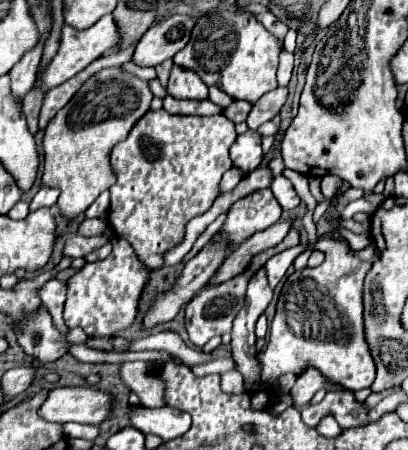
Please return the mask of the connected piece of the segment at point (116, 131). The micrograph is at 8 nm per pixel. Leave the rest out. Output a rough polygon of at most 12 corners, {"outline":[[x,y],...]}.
{"outline":[[93,75],[49,121],[43,187],[79,217],[115,183],[109,155],[149,111],[147,81]]}

